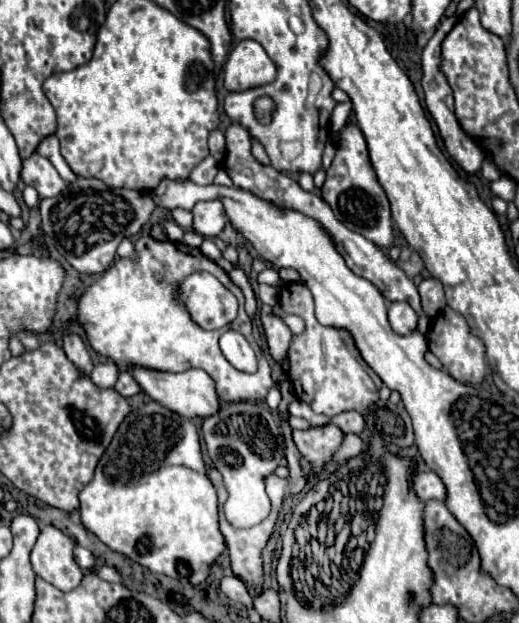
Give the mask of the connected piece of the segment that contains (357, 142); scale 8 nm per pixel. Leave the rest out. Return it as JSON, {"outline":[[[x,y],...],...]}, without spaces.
{"outline":[[[353,124],[345,126],[339,134],[337,142],[337,154],[333,158],[333,164],[327,170],[327,180],[321,188],[321,198],[331,206],[335,218],[345,224],[349,230],[365,236],[379,248],[387,248],[393,244],[393,224],[391,224],[391,212],[389,212],[389,200],[383,192],[383,188],[377,182],[375,170],[369,162],[369,152],[365,138],[361,130]]]}

